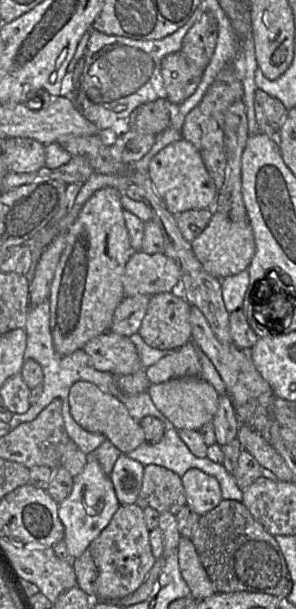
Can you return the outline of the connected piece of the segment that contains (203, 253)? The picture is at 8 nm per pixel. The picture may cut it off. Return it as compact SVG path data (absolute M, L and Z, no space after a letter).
M218 209L214 211L208 226L191 242L191 247L205 271L220 280L247 270L256 250L254 233L248 220L233 222Z

